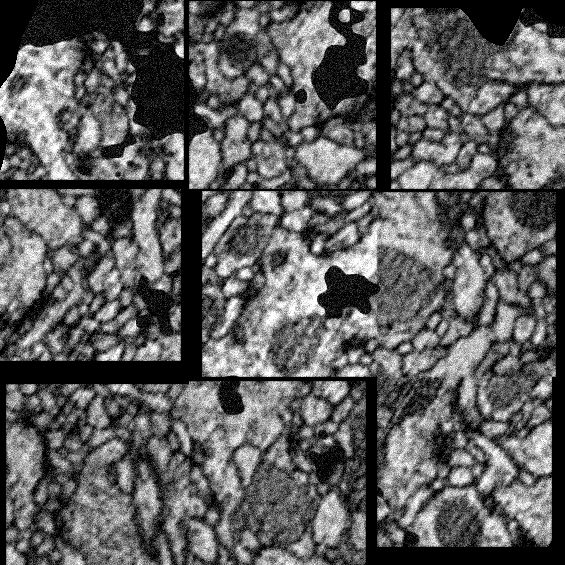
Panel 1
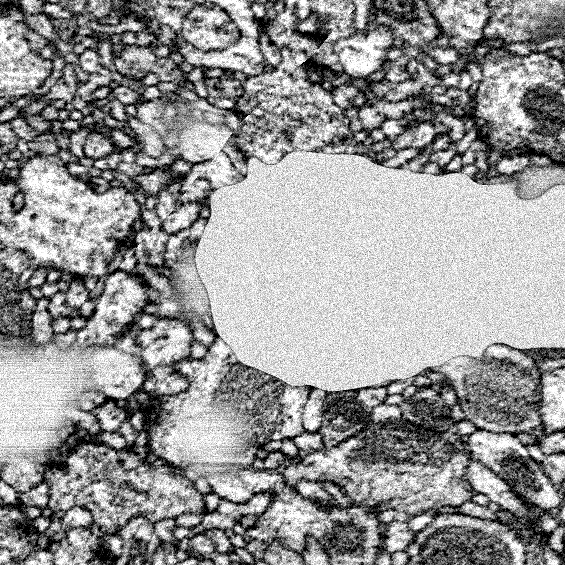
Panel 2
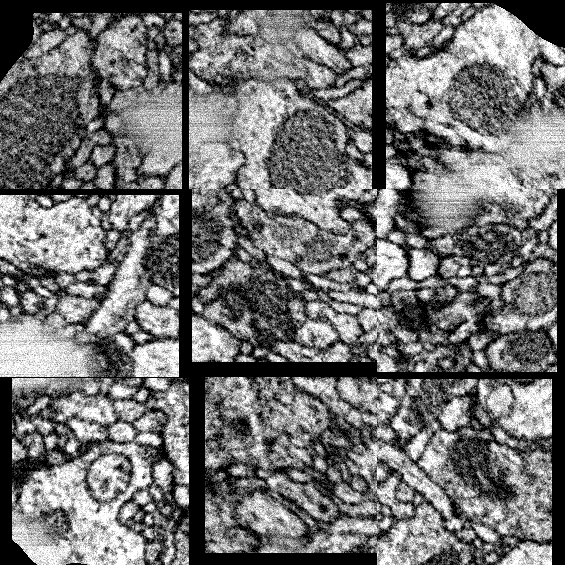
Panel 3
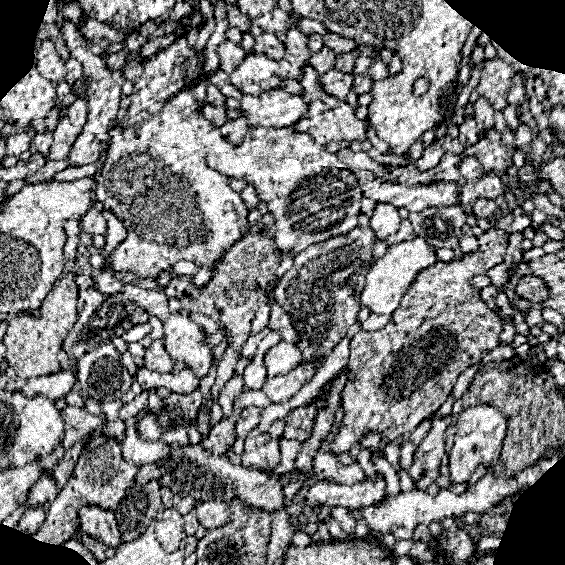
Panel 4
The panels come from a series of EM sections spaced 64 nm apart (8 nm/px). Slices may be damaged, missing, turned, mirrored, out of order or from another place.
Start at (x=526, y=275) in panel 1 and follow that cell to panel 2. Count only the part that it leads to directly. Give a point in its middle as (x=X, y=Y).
(x=164, y=528)

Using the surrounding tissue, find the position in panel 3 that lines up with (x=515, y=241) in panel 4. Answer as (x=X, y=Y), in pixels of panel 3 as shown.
(x=75, y=422)

